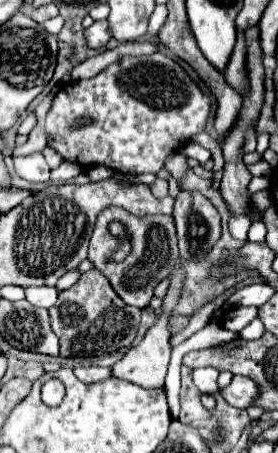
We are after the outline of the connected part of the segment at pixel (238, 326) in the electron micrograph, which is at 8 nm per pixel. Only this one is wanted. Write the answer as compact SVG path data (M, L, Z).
M234 306L234 308L228 308L224 312L224 316L222 316L222 326L232 330L232 332L240 332L250 320L256 318L256 314L258 314L258 308L254 308L254 306L246 306L246 308L244 306L242 308Z

